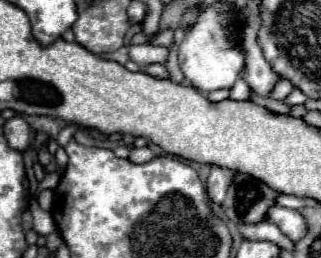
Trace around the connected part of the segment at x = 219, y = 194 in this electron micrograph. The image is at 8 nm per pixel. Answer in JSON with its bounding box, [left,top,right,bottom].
[206,167,232,205]

